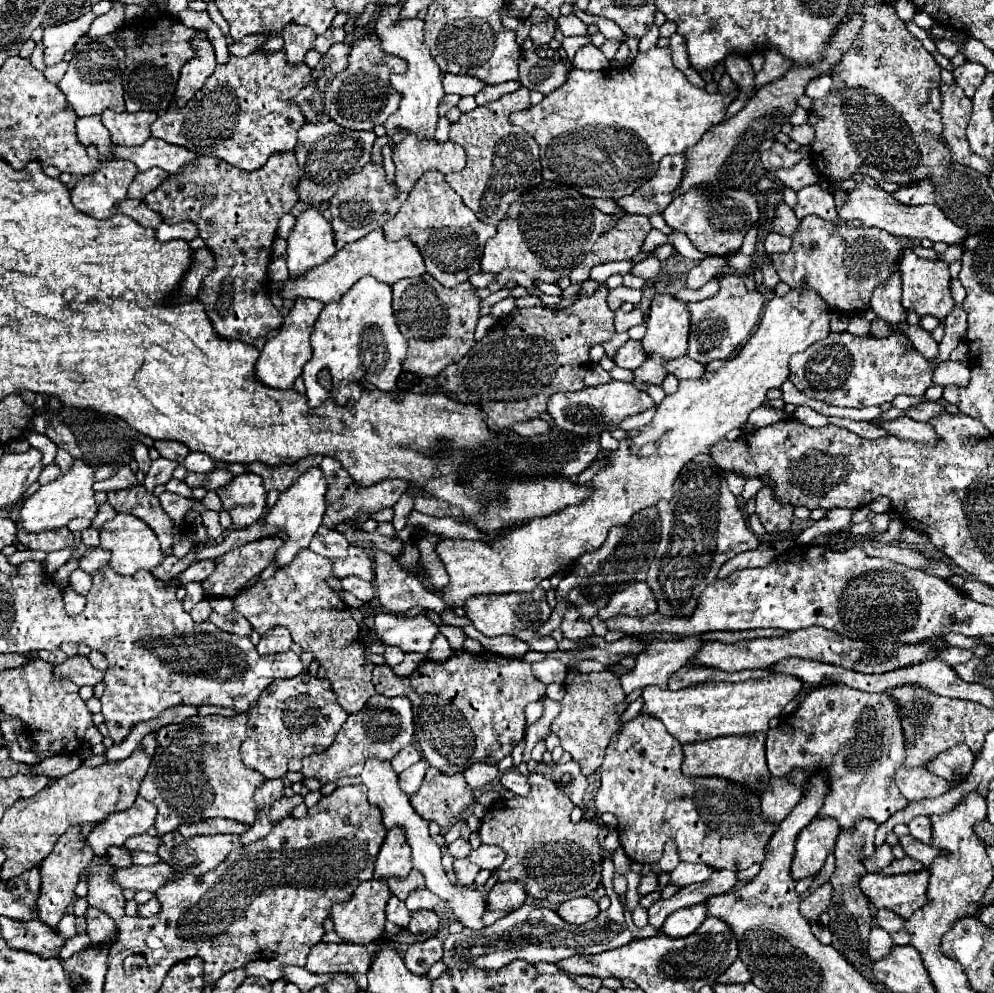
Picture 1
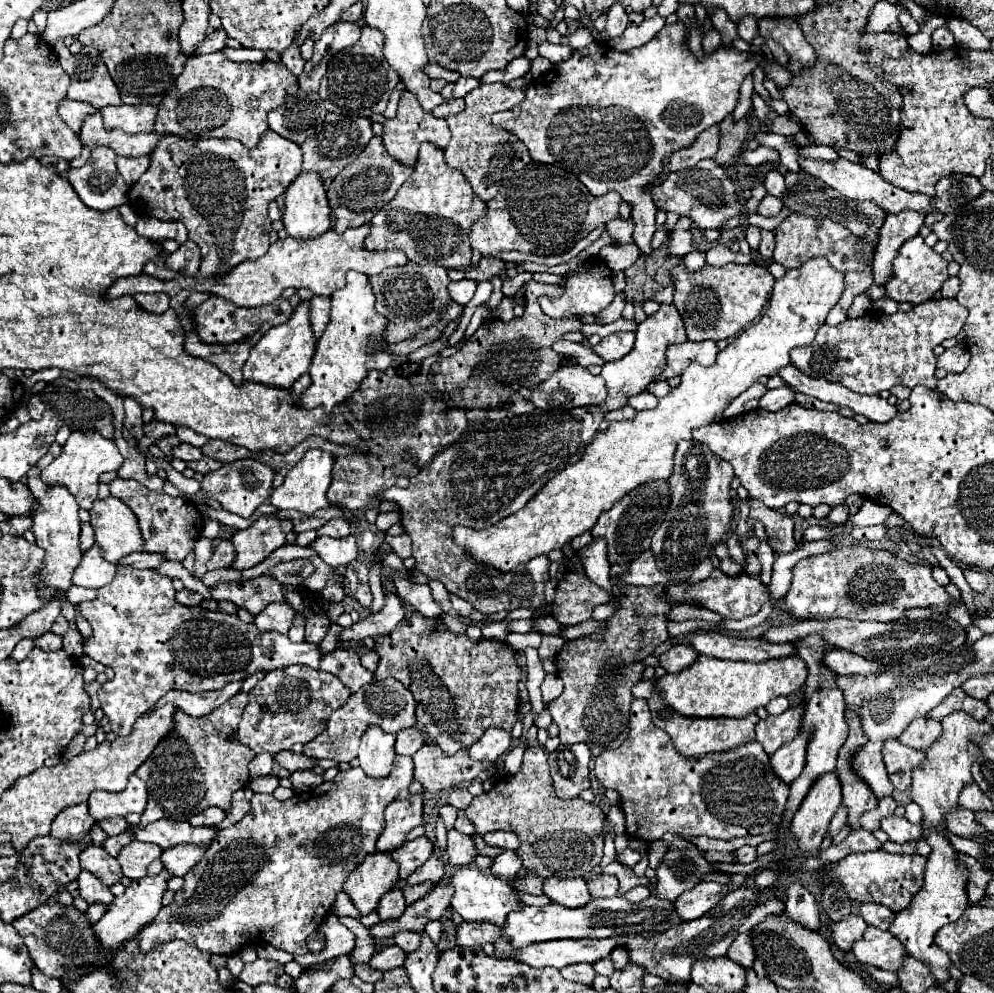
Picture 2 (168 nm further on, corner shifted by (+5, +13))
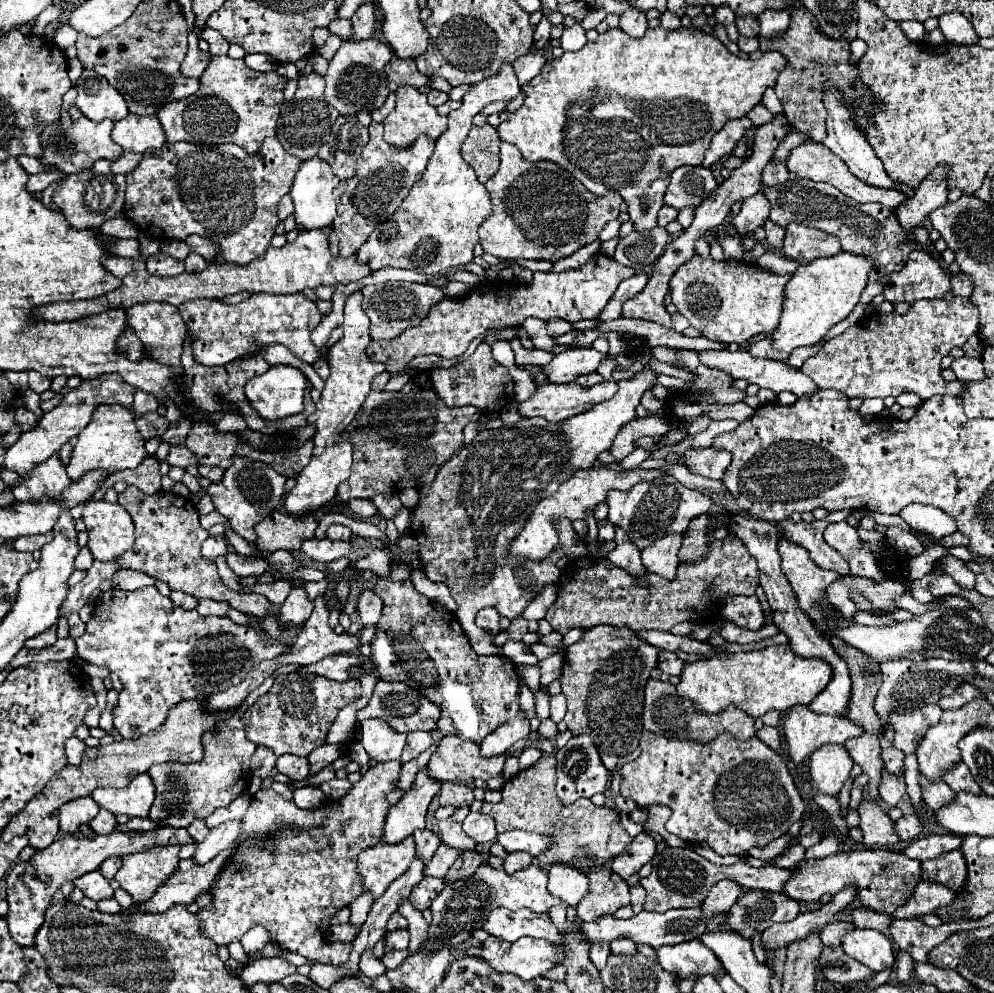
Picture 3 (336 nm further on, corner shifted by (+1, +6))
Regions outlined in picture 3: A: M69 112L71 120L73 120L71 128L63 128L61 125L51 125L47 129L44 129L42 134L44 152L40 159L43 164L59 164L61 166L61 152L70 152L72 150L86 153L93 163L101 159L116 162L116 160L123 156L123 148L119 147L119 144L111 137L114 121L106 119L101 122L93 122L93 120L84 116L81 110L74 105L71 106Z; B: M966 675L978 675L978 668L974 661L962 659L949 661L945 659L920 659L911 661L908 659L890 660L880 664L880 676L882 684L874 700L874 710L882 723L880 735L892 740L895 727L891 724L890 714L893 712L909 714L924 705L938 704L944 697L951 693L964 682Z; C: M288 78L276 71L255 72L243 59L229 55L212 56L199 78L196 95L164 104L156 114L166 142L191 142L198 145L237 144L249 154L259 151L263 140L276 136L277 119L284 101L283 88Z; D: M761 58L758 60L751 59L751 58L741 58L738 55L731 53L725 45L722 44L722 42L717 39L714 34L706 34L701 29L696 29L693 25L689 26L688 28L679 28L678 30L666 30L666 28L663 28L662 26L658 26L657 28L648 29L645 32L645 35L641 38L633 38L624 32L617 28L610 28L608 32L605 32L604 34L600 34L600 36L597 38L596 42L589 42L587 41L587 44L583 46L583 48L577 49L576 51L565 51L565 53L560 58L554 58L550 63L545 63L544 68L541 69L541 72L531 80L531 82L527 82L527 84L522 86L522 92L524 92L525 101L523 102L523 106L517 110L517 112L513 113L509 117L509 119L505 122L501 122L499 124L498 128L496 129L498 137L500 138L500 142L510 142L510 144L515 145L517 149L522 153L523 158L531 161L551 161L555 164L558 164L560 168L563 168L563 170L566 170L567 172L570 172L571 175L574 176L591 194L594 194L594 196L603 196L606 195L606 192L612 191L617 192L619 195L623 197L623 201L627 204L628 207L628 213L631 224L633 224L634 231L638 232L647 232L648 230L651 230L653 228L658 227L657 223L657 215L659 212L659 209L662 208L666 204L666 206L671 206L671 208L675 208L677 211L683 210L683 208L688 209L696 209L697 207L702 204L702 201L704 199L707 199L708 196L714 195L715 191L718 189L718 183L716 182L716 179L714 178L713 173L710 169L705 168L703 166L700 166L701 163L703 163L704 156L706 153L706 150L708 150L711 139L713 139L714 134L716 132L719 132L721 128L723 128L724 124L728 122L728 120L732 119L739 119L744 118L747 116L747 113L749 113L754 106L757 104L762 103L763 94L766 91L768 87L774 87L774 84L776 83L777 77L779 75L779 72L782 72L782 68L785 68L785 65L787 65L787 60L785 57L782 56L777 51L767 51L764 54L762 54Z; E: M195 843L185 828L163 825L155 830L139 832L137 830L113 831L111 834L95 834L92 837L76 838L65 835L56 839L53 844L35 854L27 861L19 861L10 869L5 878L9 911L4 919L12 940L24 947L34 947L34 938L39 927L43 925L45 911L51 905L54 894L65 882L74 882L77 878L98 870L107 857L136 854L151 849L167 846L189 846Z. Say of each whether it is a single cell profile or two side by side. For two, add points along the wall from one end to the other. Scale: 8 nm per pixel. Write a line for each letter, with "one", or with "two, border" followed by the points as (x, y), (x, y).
A: one
B: one
C: one
D: two, border (699, 165), (683, 165), (677, 167), (670, 174), (663, 197), (664, 204)
E: one

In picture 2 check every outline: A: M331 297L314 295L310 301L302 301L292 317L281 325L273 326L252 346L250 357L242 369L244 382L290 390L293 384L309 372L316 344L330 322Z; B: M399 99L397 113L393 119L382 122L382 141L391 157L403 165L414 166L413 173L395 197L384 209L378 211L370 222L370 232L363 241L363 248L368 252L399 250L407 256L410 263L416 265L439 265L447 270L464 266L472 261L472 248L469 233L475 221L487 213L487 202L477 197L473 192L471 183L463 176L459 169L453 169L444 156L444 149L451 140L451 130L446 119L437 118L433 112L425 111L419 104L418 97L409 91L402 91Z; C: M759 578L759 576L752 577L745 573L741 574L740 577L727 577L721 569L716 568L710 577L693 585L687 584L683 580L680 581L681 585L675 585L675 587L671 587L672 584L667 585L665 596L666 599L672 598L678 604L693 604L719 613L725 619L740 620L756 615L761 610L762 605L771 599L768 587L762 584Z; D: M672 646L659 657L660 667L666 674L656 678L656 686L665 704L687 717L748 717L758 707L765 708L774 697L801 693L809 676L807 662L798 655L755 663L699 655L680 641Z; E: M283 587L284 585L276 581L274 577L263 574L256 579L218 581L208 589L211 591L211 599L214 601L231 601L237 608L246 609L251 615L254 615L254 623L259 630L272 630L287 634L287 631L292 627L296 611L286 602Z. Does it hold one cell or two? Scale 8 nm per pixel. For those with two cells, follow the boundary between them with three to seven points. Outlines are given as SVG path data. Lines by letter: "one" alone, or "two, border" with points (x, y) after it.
A: two, border (310, 301), (308, 303), (310, 312), (308, 323), (317, 342)
B: two, border (443, 150), (437, 144), (425, 141), (417, 151), (414, 165)
C: one
D: two, border (699, 655), (689, 666), (676, 673), (666, 674)
E: two, border (286, 602), (271, 602), (255, 616)

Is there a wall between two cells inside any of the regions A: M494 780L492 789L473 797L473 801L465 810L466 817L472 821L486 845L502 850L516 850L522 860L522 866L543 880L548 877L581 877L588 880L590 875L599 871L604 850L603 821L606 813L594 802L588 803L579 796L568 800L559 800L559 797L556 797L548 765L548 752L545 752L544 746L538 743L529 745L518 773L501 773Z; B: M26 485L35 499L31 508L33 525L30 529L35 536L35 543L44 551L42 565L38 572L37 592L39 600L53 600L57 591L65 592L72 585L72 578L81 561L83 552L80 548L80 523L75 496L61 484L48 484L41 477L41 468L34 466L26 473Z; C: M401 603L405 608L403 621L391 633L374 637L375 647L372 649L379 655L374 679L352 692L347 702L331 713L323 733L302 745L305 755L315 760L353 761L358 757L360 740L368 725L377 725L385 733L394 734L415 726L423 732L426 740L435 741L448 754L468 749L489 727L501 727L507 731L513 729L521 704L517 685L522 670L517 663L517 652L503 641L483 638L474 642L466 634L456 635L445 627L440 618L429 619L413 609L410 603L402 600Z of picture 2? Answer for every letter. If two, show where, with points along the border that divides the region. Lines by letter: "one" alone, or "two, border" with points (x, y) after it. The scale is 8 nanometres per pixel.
A: two, border (481, 835), (492, 830), (509, 830), (521, 841), (515, 849)
B: one
C: two, border (374, 679), (393, 676), (408, 690), (417, 706), (415, 709), (415, 725)

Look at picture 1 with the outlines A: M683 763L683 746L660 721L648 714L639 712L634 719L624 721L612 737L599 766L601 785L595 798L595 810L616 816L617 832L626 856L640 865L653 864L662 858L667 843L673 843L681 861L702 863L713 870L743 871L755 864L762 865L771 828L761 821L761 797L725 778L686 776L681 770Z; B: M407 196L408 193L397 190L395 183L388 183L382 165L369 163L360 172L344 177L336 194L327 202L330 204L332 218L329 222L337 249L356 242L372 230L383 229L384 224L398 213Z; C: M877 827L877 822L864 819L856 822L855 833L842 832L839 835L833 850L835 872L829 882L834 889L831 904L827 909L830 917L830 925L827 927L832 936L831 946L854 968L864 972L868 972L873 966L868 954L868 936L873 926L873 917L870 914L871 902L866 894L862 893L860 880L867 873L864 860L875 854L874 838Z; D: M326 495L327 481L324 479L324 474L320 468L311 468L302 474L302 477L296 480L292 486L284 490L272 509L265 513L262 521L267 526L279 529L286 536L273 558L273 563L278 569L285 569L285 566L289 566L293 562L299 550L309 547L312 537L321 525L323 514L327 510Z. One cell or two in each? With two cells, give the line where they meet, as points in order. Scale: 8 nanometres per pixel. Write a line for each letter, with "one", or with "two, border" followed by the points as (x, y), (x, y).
A: one
B: one
C: one
D: one

